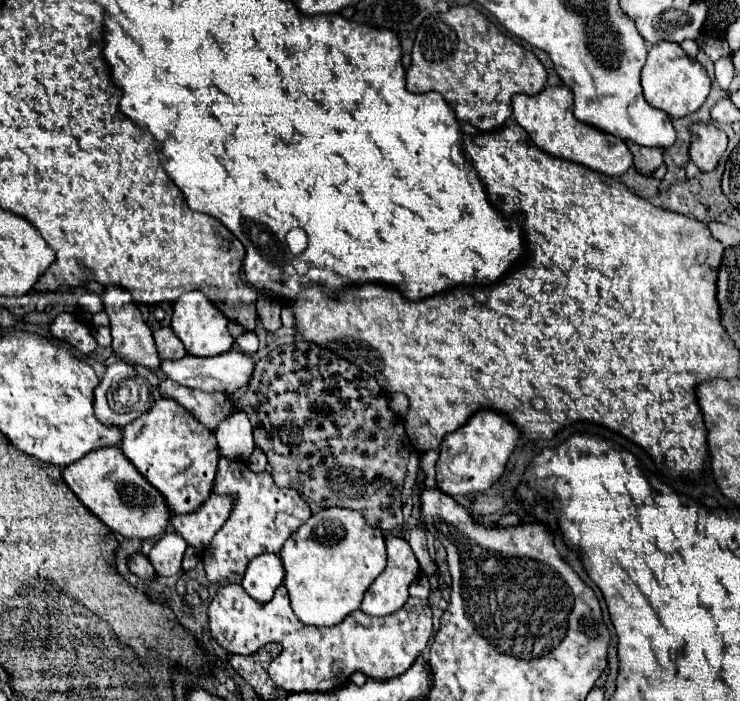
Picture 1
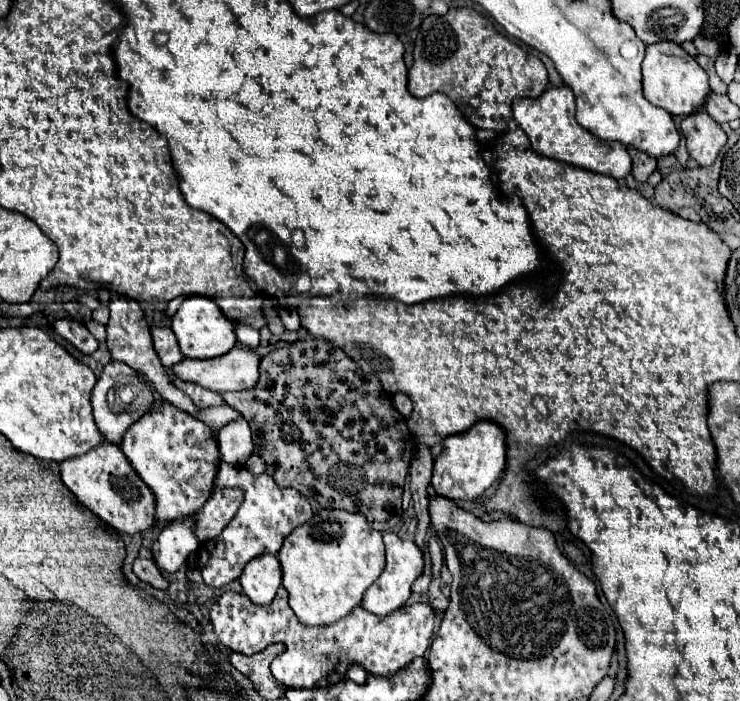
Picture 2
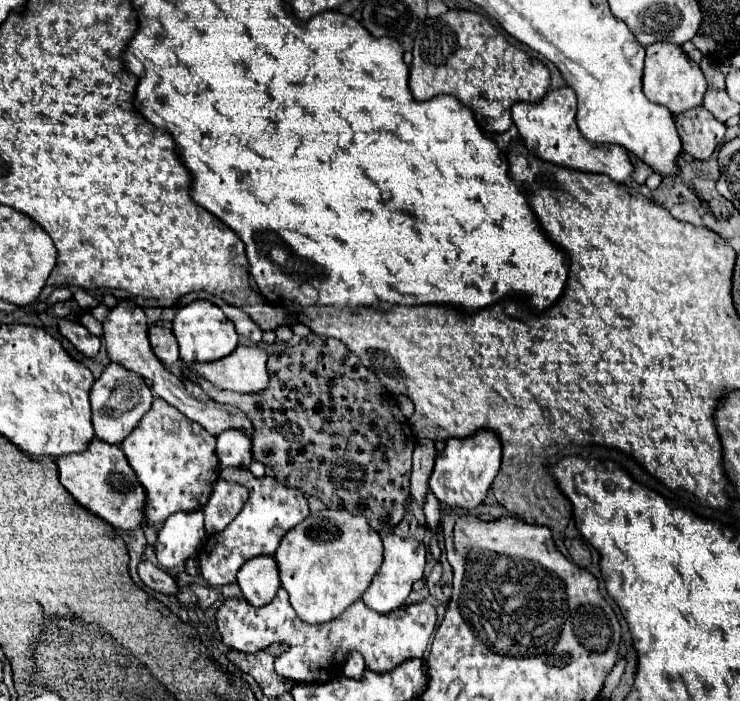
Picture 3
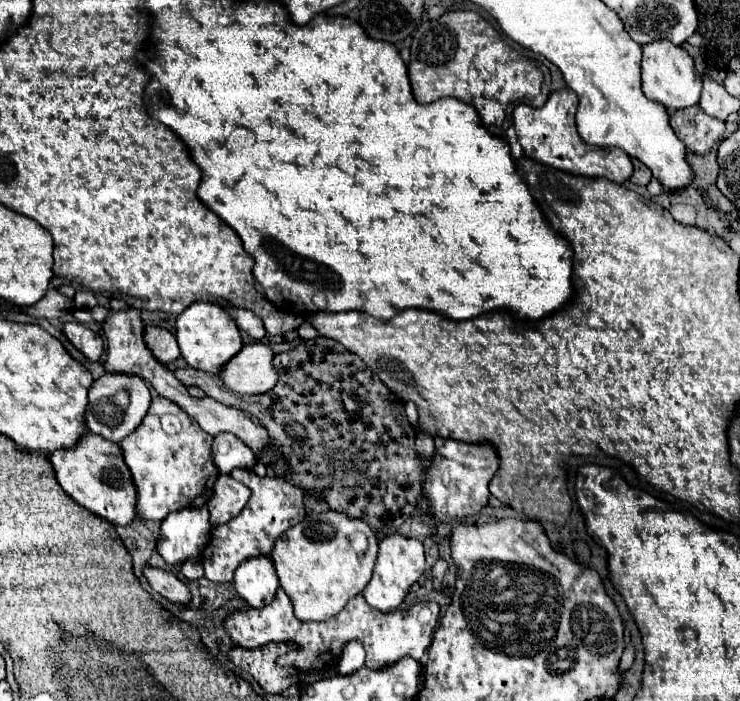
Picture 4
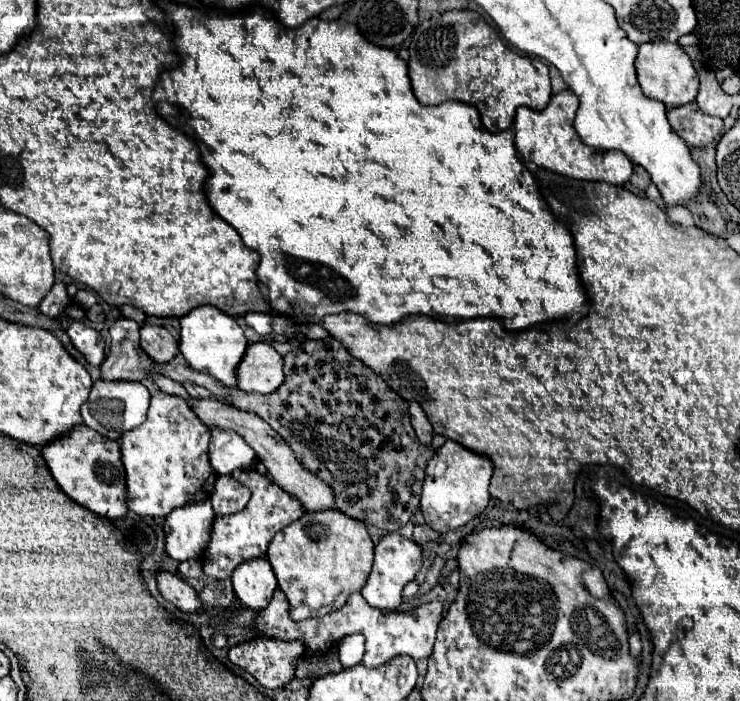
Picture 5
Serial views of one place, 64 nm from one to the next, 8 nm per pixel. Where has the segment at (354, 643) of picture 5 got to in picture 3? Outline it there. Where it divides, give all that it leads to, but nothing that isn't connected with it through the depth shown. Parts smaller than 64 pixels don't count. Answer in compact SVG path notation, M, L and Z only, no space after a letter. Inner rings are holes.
M352 652L344 664L344 676L348 678L354 678L354 680L362 680L362 674L364 674L364 658L358 654L358 652Z

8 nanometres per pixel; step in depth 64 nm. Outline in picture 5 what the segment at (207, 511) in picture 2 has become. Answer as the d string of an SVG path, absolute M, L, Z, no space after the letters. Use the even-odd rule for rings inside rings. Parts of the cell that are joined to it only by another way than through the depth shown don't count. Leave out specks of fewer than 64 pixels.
M218 476L212 492L212 508L216 516L228 516L240 512L250 500L250 490L244 488L232 476Z

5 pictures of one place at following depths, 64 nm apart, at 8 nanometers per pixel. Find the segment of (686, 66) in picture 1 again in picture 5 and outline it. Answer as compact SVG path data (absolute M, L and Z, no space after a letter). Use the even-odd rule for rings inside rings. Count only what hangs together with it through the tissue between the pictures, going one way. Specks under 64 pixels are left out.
M662 40L640 44L638 58L636 58L636 72L638 72L642 92L652 100L664 102L666 108L684 106L684 104L690 104L696 100L696 92L700 86L698 74L692 66L690 56L678 44L662 42Z

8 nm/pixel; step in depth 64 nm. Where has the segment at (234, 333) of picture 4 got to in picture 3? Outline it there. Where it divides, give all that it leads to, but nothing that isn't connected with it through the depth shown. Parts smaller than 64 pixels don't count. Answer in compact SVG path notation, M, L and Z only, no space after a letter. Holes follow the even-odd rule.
M194 300L186 306L180 306L176 310L172 330L180 344L180 358L188 364L196 362L196 360L212 362L212 360L224 358L238 346L238 334L234 330L234 324L226 318L222 308L212 304L210 300Z

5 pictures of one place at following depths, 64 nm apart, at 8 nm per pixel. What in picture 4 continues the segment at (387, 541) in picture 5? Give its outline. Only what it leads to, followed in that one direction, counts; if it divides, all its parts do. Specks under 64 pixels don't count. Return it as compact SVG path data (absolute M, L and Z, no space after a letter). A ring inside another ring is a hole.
M390 534L380 542L380 554L378 554L378 560L374 566L374 574L372 574L372 580L368 582L368 588L364 588L362 596L366 598L366 602L372 608L376 608L380 612L396 610L404 602L410 586L420 580L422 572L424 572L422 542L414 540L414 538L404 538L400 534Z

